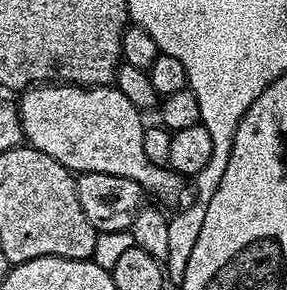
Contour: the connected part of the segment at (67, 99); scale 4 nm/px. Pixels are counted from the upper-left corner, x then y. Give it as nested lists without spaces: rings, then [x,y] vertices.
[[[48,82],[32,86],[22,93],[17,100],[19,118],[23,127],[23,139],[30,147],[41,150],[41,154],[49,154],[61,166],[71,169],[72,173],[96,172],[97,174],[117,174],[121,178],[129,178],[129,182],[137,182],[148,197],[156,196],[158,203],[163,206],[179,206],[184,203],[184,177],[178,172],[172,172],[169,167],[153,166],[145,158],[145,142],[143,129],[145,121],[141,117],[141,109],[133,106],[125,94],[114,86],[100,86],[98,88],[84,88],[82,84],[66,82]]]

